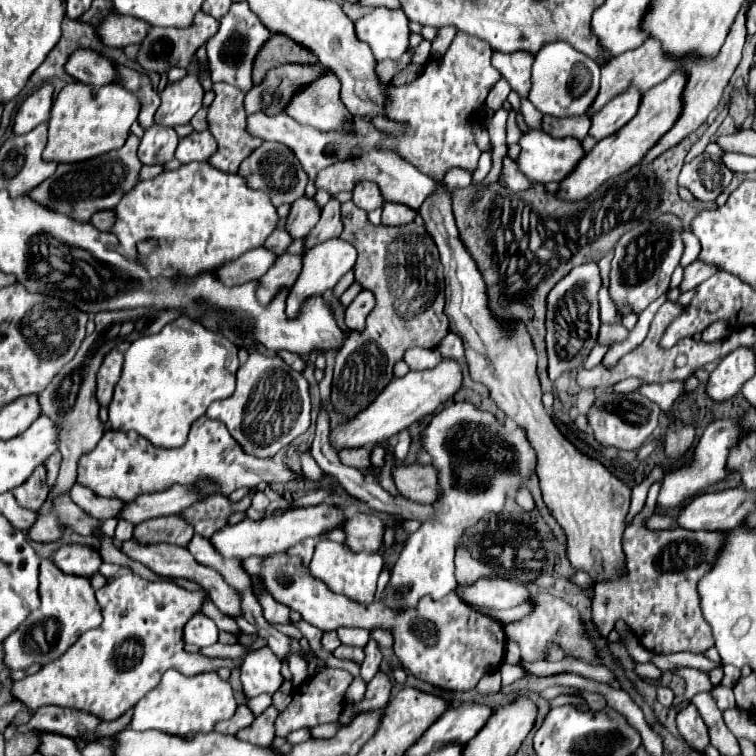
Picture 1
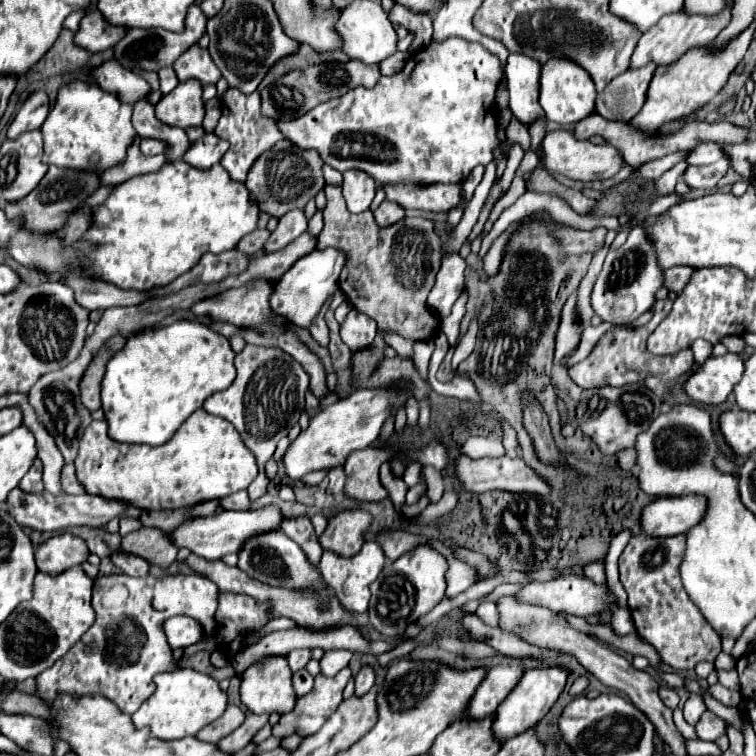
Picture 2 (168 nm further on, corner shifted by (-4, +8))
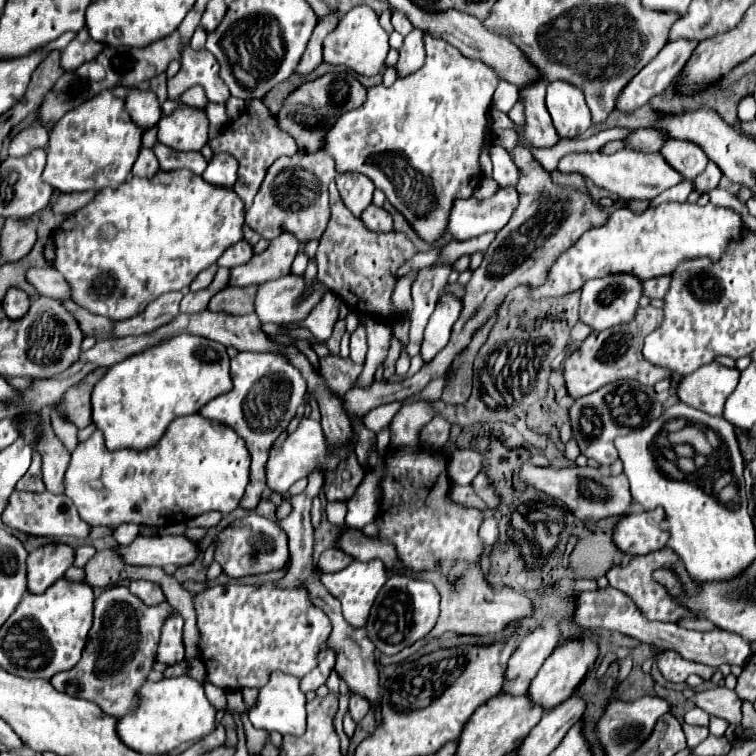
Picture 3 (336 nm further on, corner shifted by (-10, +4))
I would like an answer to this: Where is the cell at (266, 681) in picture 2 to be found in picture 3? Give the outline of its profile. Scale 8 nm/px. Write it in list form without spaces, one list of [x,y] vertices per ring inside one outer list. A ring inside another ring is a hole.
[[[271,674],[271,680],[267,686],[259,690],[257,706],[249,712],[249,720],[255,728],[267,730],[267,732],[279,732],[279,734],[291,734],[291,736],[303,736],[305,734],[305,694],[299,688],[299,678],[293,678],[289,674]]]

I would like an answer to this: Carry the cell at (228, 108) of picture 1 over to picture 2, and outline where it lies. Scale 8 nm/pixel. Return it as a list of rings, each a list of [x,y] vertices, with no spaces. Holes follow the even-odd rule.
[[[227,88],[225,94],[219,96],[219,100],[221,100],[221,118],[219,118],[219,124],[217,124],[215,132],[217,132],[219,138],[225,138],[231,144],[229,150],[221,158],[221,166],[231,174],[233,180],[245,182],[245,176],[247,176],[247,170],[251,168],[251,164],[267,148],[271,148],[277,140],[281,140],[283,134],[277,130],[273,118],[263,118],[261,106],[259,106],[261,104],[259,102],[259,92],[243,94],[241,90]]]

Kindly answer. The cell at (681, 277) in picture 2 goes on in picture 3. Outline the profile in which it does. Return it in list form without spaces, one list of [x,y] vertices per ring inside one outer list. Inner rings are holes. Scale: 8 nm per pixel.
[[[669,276],[643,280],[643,296],[647,298],[663,298],[667,288],[669,288]]]

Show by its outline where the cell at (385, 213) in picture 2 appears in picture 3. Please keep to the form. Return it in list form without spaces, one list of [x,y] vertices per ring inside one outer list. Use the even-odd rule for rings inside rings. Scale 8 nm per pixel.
[[[375,204],[367,206],[367,210],[361,214],[361,220],[365,222],[365,226],[369,230],[375,230],[375,232],[391,232],[393,230],[393,220],[391,220],[389,212],[385,212],[383,208],[377,208]]]

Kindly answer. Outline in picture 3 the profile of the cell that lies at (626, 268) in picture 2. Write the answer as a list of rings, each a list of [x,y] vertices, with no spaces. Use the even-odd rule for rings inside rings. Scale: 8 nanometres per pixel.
[[[611,274],[605,278],[597,278],[587,282],[581,288],[581,306],[579,306],[579,320],[593,330],[605,330],[623,322],[633,320],[635,310],[641,298],[641,280],[627,274]]]

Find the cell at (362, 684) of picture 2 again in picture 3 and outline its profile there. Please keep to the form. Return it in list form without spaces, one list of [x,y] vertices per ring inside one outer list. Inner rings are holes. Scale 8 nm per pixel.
[[[351,696],[351,700],[349,700],[349,714],[351,714],[353,722],[359,724],[367,712],[369,712],[369,702],[365,698]]]

